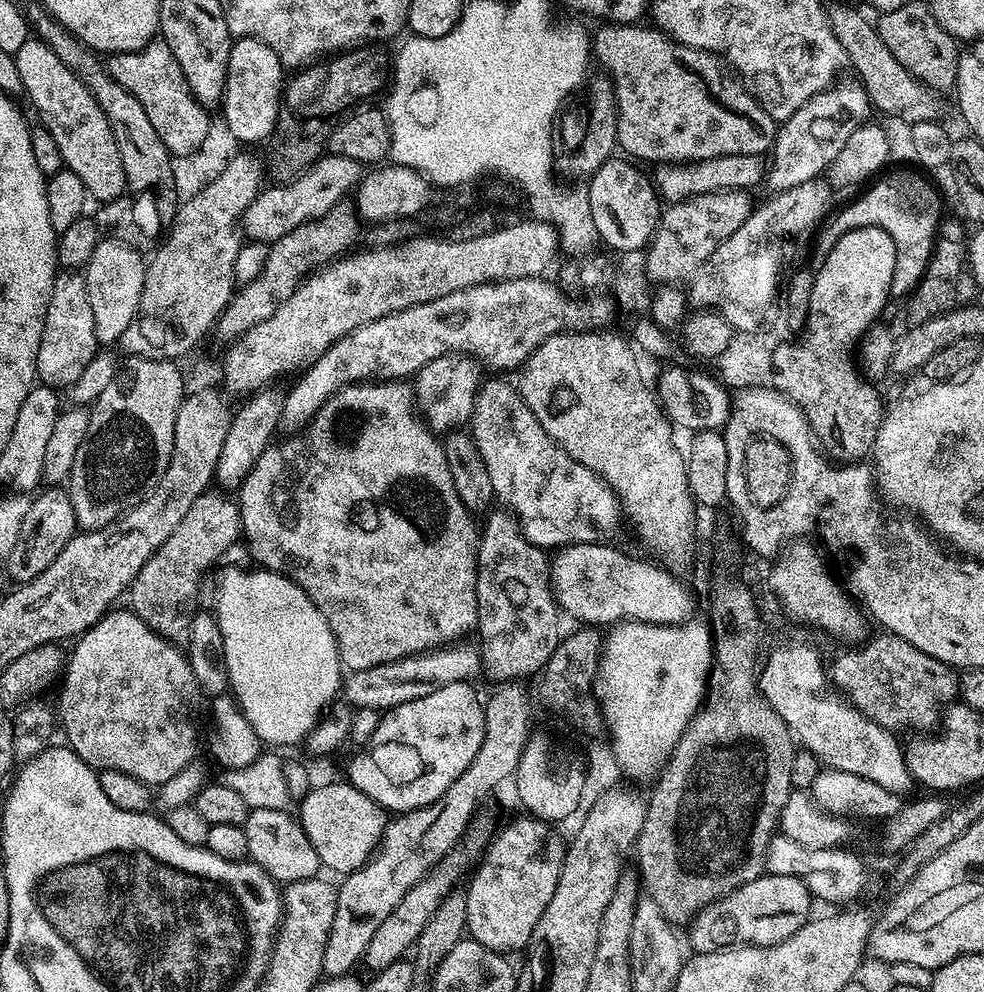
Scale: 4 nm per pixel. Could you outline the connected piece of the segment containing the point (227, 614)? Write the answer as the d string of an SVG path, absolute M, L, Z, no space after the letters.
M263 566L252 568L226 569L216 588L214 615L222 630L230 692L265 745L301 743L341 689L338 646L326 618L302 586L280 572L270 572Z

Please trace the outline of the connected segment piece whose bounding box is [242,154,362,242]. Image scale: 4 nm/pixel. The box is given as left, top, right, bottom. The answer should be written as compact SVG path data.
M325 154L320 159L315 160L310 167L305 168L303 172L292 177L287 182L277 183L277 188L265 187L254 198L254 202L250 202L250 206L246 210L242 221L242 232L248 240L263 240L271 242L282 238L286 234L290 234L290 230L294 230L298 226L302 226L308 220L320 220L324 215L333 208L334 205L341 203L345 199L344 196L353 191L359 185L362 179L362 165L354 158L346 158L335 154Z

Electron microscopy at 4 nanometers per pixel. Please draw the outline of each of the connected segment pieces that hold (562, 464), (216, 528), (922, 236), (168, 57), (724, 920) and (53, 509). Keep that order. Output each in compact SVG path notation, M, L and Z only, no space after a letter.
M485 379L480 385L480 391L476 393L476 401L473 402L472 414L470 417L470 435L472 443L476 445L476 452L482 458L482 462L486 466L486 474L490 474L490 486L492 487L492 495L497 501L501 500L503 507L511 512L513 517L518 521L521 533L532 544L536 544L539 548L545 550L559 550L566 544L595 544L601 539L600 532L612 532L620 524L620 516L622 517L622 509L619 500L616 499L615 492L609 488L600 476L594 474L586 466L582 466L570 454L566 454L566 450L560 448L559 443L550 438L550 434L546 434L546 430L542 430L542 426L538 422L538 418L530 410L530 406L526 406L526 402L521 398L519 391L515 387L512 388L504 380L488 380Z
M209 490L194 498L194 506L190 506L182 522L174 526L174 534L170 534L170 538L162 542L160 549L132 579L131 611L142 616L159 636L166 638L171 644L184 646L190 638L190 634L184 634L184 630L190 630L190 626L186 626L186 620L178 620L176 616L176 586L180 586L180 592L184 592L184 596L180 596L180 602L192 604L192 600L202 600L200 583L203 582L208 567L218 563L223 558L224 551L236 539L241 539L240 510L237 501L228 496L231 495L220 490Z
M900 168L897 172L885 171L863 189L865 192L857 200L850 201L845 208L838 209L836 213L833 211L817 227L814 239L811 241L813 265L819 266L826 258L826 254L830 254L837 236L859 228L881 228L886 230L886 234L890 234L896 251L891 295L901 298L911 296L920 279L924 277L924 271L932 257L932 247L936 245L938 233L941 231L939 230L941 193L933 181L932 185L924 177L927 175L923 171L915 171L911 172L908 168Z
M162 39L151 40L133 52L118 52L109 55L106 60L108 73L138 102L142 102L142 110L150 117L154 130L162 138L173 157L186 156L198 152L206 141L210 123L209 109L199 104L182 74L182 66L178 66L178 58L170 50L170 46Z
M761 874L696 913L686 928L688 944L696 954L718 952L733 946L765 948L797 932L813 915L812 904L812 893L798 878Z
M48 486L43 489L45 492L40 497L33 499L29 506L29 513L22 522L22 528L19 531L18 543L16 543L13 552L7 557L8 572L16 579L16 582L33 580L70 542L72 537L78 531L78 525L74 518L74 506L70 506L70 498L67 491L60 486Z

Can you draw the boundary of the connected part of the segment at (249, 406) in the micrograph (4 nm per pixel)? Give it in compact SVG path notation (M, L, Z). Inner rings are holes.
M269 386L251 393L241 408L237 407L232 414L230 430L226 434L226 443L222 446L222 454L218 454L215 483L224 490L239 489L241 482L250 474L254 462L273 443L280 425L280 415L284 413L285 393L279 392L276 386ZM273 435L273 436L272 436ZM220 484L221 485L220 485ZM232 488L232 489L228 489Z

